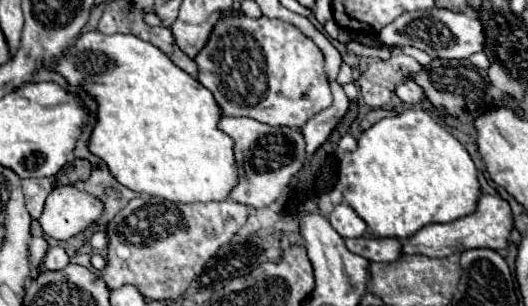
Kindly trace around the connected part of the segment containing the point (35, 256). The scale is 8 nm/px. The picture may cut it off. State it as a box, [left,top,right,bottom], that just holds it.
[29,237,47,265]

